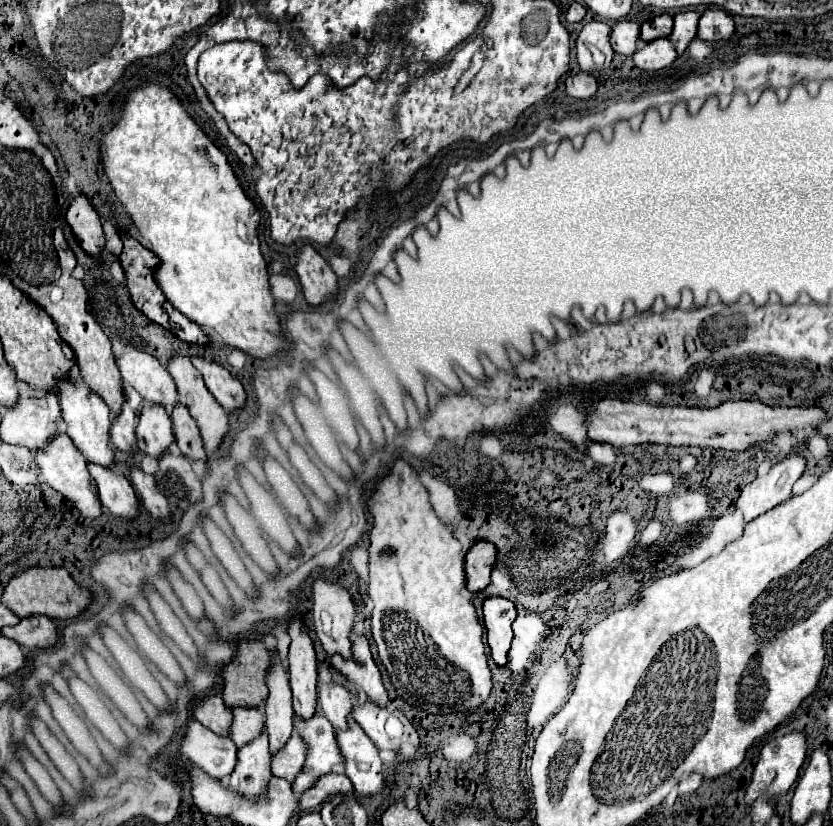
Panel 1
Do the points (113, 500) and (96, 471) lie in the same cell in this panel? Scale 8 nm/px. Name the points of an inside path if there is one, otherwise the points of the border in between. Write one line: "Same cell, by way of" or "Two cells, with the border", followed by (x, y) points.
Same cell, by way of (105, 487)

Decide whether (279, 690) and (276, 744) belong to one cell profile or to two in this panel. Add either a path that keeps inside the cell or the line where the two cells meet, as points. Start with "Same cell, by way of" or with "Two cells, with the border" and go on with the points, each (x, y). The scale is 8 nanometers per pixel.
Same cell, by way of (279, 728), (274, 741)

